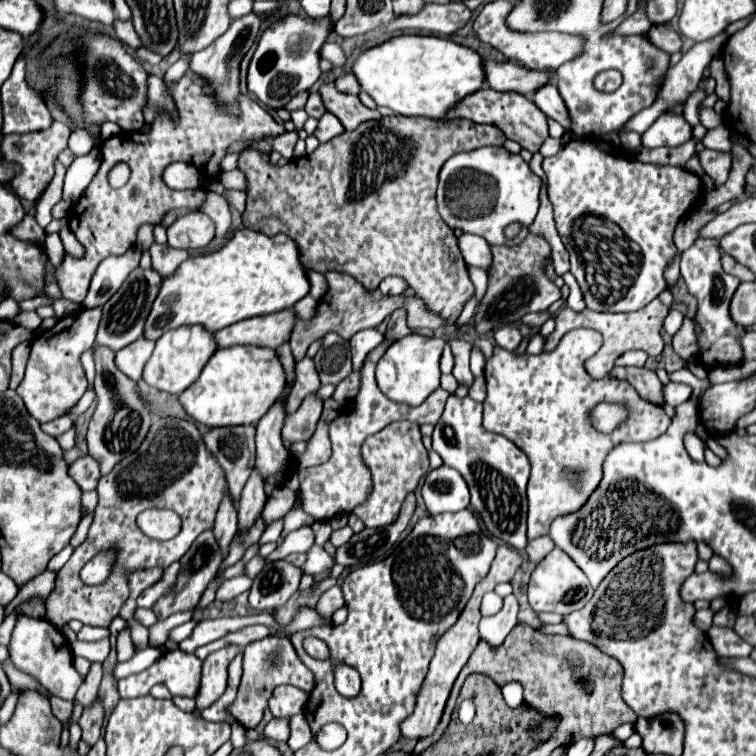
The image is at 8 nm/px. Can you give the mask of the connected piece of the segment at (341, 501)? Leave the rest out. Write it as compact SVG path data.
M383 342L373 352L369 352L369 358L365 360L363 372L361 372L361 390L357 394L357 398L353 400L355 408L349 412L343 412L343 416L333 420L333 424L329 428L329 436L333 442L333 456L321 466L299 470L299 482L301 482L301 492L303 492L303 510L307 514L311 514L315 520L331 520L333 516L343 514L343 512L347 514L347 512L351 512L351 508L365 502L365 496L369 494L369 488L371 488L371 476L361 460L361 444L367 436L379 432L381 428L385 428L387 424L397 422L397 420L409 420L409 422L417 422L417 424L437 424L437 420L441 418L445 400L449 398L449 392L443 388L437 388L435 392L431 392L429 398L419 406L397 404L393 400L389 400L377 388L375 364L377 364L379 356L389 348L389 344L391 342Z

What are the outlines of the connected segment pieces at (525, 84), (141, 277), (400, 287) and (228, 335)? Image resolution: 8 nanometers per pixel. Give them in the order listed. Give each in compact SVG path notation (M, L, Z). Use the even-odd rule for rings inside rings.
M483 60L485 84L499 92L519 92L525 96L533 96L541 84L551 82L555 72L531 72L529 68L513 62L497 62L497 60Z
M153 268L133 270L129 278L123 282L123 286L117 290L117 294L113 294L109 302L103 306L103 318L97 332L97 344L105 344L117 352L125 348L127 344L135 342L137 338L141 338L145 320L149 316L149 308L153 306L153 300L157 298L157 292L161 288L161 280L163 278Z
M389 276L381 282L379 290L385 294L385 296L401 296L405 290L409 288L409 284L405 280L401 280L399 276Z
M285 310L273 316L243 320L241 324L233 324L233 328L223 328L213 338L219 348L233 346L233 344L277 348L281 346L281 342L289 340L293 326L295 326L295 312Z

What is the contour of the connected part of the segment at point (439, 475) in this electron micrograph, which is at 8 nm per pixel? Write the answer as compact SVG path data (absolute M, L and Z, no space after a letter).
M445 464L427 474L421 492L429 514L459 512L469 506L469 488L463 476Z

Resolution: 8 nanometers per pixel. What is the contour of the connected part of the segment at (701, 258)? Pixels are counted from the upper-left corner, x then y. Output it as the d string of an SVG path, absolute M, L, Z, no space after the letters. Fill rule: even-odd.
M699 238L689 250L681 256L681 276L689 288L689 292L697 298L697 316L695 320L701 326L699 334L699 362L705 366L721 366L725 364L737 364L743 358L741 346L737 342L737 336L745 330L741 326L735 326L729 316L729 302L733 298L733 292L739 286L739 280L729 276L721 268L721 248L719 240L715 238Z

